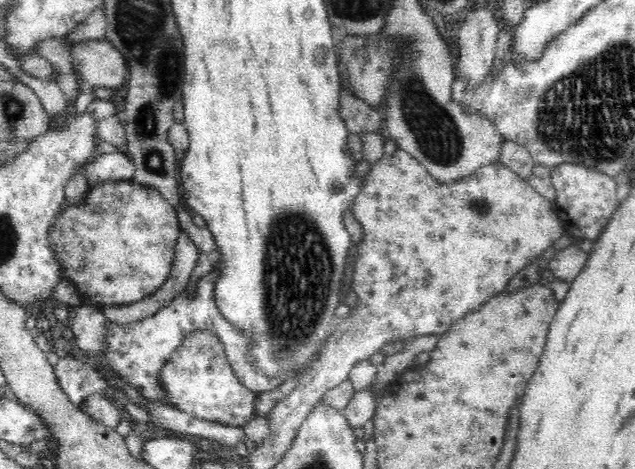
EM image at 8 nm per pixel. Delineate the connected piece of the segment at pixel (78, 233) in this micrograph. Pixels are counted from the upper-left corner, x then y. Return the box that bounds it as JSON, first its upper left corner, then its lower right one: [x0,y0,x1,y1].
[46,179,179,307]

